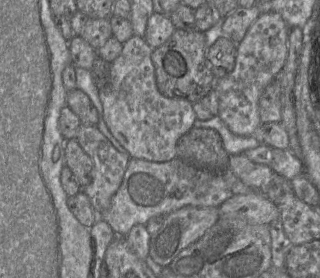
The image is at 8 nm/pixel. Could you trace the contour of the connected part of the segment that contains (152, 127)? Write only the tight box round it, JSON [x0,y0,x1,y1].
[98,35,197,162]

